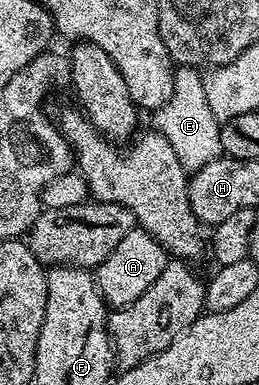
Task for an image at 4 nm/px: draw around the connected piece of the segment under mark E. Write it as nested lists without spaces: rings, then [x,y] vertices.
[[[178,66],[174,72],[172,96],[159,110],[153,111],[153,129],[172,144],[172,152],[176,152],[176,160],[187,172],[204,168],[212,160],[222,154],[220,144],[220,123],[212,116],[212,108],[208,108],[208,99],[204,93],[202,74],[193,66]]]

